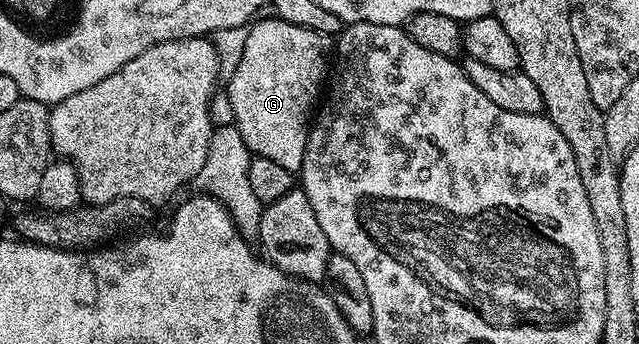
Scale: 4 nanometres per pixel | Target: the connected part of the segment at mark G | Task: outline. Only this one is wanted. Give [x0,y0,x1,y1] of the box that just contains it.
[227,16,333,172]

